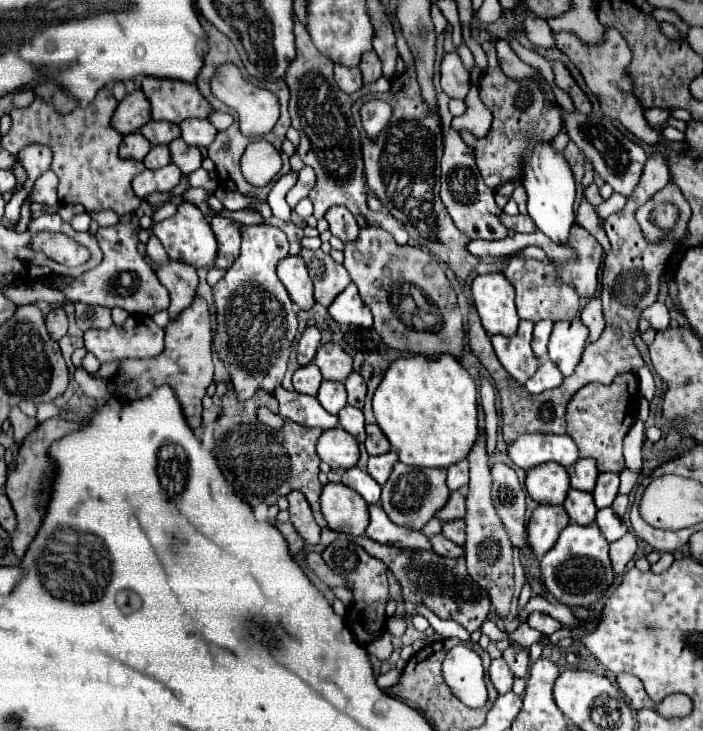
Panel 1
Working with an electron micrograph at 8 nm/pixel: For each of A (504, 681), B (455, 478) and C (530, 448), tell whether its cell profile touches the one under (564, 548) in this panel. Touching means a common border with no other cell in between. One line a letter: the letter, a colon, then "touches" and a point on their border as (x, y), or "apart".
A: apart
B: apart
C: apart

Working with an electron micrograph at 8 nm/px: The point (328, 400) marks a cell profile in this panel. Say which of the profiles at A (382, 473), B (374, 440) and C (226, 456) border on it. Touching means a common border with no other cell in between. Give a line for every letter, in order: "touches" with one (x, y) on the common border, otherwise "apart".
A: apart
B: apart
C: apart

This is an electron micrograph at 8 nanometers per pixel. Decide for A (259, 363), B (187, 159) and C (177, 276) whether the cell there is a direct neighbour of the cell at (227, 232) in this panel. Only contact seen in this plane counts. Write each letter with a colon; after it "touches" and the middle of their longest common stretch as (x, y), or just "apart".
A: touches (238, 249)
B: apart
C: apart

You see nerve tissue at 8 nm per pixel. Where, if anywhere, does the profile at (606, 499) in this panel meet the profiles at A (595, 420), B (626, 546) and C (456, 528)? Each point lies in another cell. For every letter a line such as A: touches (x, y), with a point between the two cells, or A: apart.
A: touches (609, 471)
B: apart
C: apart

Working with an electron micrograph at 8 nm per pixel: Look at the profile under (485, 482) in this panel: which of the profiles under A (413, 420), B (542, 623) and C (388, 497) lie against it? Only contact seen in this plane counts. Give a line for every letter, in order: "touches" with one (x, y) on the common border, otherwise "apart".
A: touches (470, 446)
B: apart
C: apart

